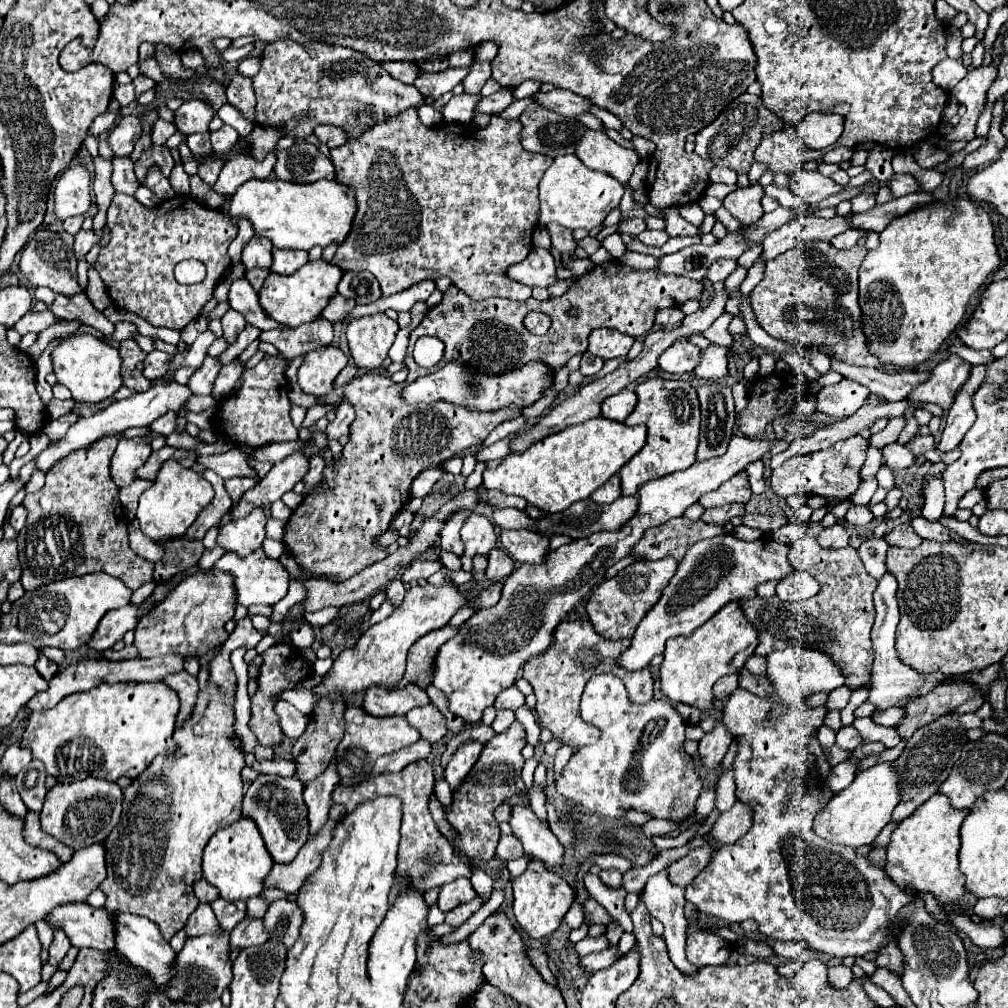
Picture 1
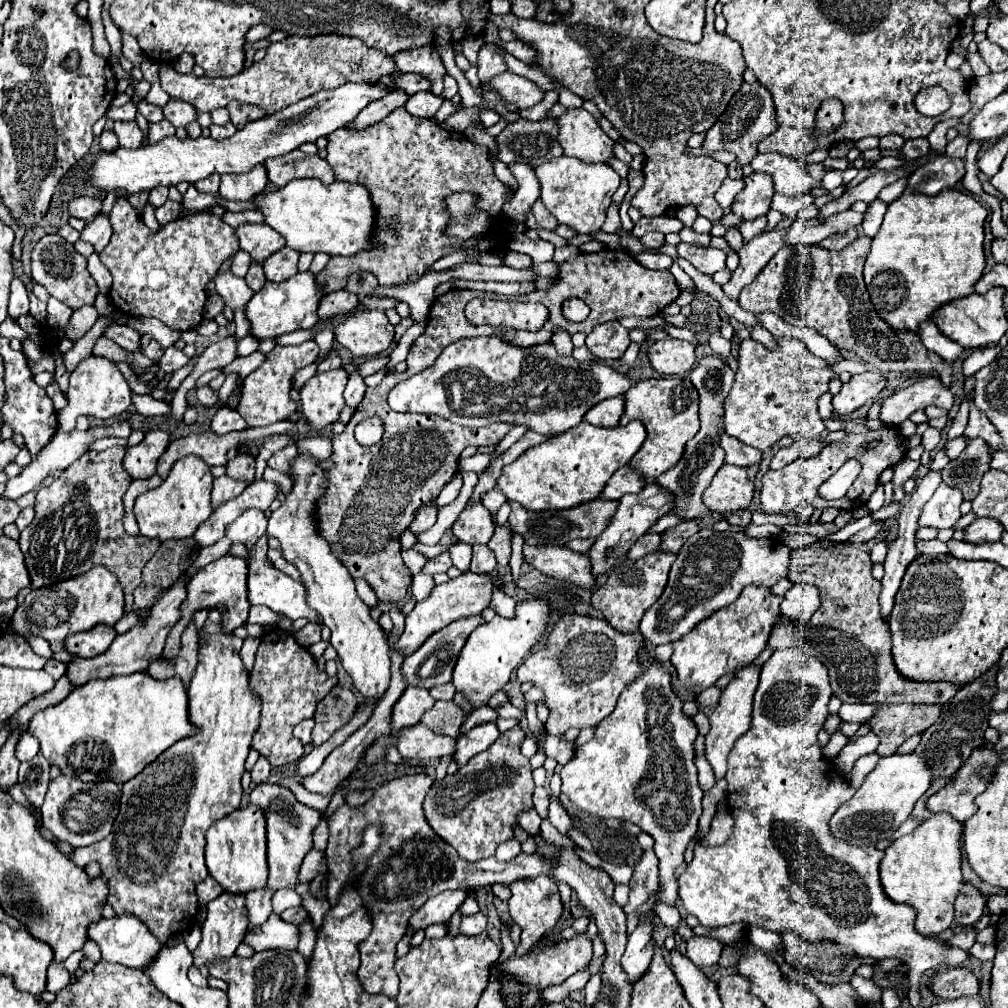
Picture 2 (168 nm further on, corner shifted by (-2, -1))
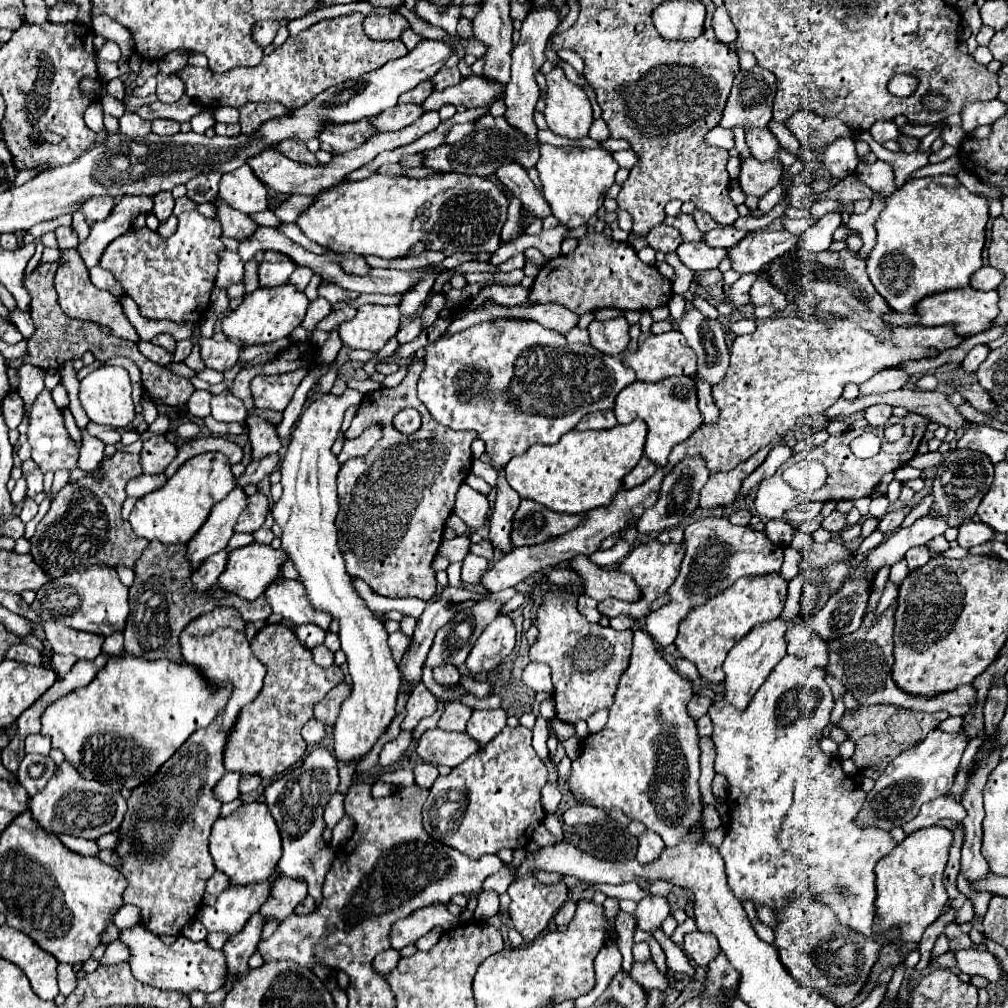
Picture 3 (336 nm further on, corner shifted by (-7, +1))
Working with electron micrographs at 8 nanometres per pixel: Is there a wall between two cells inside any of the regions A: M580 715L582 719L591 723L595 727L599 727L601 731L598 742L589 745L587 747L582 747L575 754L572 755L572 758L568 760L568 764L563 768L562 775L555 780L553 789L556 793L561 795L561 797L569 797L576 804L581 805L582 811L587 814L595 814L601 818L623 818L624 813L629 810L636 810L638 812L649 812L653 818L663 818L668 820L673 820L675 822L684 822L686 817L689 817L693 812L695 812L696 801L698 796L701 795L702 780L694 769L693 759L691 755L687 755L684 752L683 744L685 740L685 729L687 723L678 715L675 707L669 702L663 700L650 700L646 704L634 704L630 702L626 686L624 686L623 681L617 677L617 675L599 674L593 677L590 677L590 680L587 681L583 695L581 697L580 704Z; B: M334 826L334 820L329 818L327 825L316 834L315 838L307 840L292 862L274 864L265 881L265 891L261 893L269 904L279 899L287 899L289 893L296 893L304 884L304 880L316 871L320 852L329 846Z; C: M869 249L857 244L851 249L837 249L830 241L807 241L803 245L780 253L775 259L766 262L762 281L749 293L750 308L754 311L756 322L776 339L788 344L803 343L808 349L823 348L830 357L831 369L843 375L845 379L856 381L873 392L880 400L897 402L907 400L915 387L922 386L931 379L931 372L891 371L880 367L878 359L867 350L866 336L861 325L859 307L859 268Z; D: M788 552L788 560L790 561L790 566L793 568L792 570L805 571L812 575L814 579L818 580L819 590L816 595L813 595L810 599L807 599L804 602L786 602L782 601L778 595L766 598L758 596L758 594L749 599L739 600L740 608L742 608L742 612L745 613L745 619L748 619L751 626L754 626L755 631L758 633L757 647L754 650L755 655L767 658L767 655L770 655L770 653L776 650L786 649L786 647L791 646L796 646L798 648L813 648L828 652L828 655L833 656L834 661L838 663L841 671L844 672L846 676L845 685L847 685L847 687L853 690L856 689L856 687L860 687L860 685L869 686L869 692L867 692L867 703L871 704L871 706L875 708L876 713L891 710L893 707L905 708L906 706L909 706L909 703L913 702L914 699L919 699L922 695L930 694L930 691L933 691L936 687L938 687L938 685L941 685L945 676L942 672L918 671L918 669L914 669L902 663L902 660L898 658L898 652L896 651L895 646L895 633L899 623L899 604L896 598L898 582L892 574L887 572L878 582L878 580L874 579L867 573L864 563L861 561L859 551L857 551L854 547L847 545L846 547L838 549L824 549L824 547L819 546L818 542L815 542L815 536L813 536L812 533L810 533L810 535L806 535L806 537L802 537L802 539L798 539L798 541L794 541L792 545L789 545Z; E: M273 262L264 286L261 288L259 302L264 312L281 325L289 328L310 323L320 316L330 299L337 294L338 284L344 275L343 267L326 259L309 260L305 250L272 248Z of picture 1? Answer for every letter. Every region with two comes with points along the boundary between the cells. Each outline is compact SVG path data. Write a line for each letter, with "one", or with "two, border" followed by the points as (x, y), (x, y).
A: one
B: two, border (265, 888), (277, 885), (288, 894)
C: two, border (832, 359), (858, 366), (879, 367)
D: two, border (879, 582), (872, 595), (874, 619), (870, 641), (873, 660), (869, 670), (869, 686)
E: two, border (309, 260), (289, 274), (271, 272)

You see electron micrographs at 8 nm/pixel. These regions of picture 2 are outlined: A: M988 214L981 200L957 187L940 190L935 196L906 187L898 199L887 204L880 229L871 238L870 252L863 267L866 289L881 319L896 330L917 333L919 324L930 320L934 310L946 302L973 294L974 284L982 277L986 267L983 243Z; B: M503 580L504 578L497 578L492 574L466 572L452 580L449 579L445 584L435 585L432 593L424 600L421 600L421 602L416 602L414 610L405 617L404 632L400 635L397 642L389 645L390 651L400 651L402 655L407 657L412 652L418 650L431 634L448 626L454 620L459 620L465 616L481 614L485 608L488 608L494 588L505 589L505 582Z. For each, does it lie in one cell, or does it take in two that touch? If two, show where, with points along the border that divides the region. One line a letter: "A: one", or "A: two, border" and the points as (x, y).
A: one
B: one

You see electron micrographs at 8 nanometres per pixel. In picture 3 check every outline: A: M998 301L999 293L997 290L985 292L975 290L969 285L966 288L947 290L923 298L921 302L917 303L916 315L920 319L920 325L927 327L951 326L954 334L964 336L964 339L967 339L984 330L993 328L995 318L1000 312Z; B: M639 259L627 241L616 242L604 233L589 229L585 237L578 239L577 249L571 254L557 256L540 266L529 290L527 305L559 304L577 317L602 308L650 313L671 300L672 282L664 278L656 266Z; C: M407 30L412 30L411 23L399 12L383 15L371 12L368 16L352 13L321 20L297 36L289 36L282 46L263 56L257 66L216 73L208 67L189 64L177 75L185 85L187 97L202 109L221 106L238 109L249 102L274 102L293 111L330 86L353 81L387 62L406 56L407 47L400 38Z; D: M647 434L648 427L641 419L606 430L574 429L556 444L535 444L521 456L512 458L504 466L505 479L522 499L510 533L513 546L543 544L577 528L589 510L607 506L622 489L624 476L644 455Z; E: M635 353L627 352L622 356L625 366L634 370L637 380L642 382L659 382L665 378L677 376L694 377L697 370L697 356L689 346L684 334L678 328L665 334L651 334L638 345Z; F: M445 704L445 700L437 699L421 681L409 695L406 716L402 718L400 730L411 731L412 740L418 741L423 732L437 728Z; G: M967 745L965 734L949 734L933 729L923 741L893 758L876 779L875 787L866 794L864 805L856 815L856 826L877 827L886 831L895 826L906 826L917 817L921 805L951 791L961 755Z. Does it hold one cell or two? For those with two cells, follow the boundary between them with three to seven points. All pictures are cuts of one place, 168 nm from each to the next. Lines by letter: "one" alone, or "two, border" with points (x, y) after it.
A: one
B: one
C: two, border (364, 16), (361, 22), (362, 29), (372, 39), (399, 39)
D: two, border (522, 499), (532, 499), (550, 509), (563, 513), (585, 513)
E: one
F: two, border (437, 699), (436, 710), (431, 715), (423, 717), (411, 731)
G: one

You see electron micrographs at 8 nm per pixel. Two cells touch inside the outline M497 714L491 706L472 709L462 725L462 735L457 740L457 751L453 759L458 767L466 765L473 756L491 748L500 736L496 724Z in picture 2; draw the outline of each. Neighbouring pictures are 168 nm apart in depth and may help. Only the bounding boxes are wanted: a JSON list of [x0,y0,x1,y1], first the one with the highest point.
[[462,706,497,732],[453,721,500,767]]

